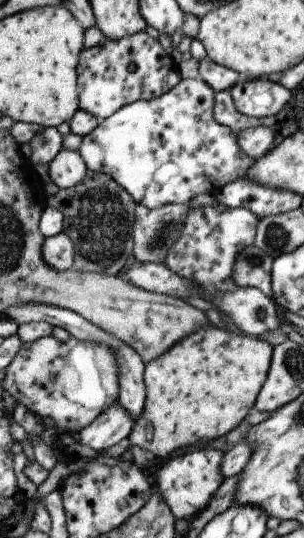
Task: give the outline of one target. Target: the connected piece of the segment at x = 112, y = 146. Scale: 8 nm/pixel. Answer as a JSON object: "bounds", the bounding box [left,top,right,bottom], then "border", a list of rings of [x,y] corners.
{"bounds":[77,78,254,209],"border":[[[199,78],[180,79],[165,94],[126,104],[100,120],[89,134],[82,136],[77,152],[89,170],[110,176],[131,195],[135,203],[148,209],[169,203],[185,204],[204,192],[216,197],[224,184],[243,177],[245,169],[254,159],[239,148],[237,133],[214,119],[212,108],[215,93]]]}

